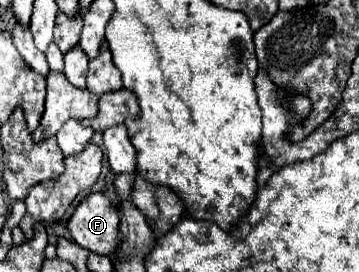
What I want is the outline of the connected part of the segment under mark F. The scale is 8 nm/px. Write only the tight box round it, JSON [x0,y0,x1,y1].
[68,193,120,255]

